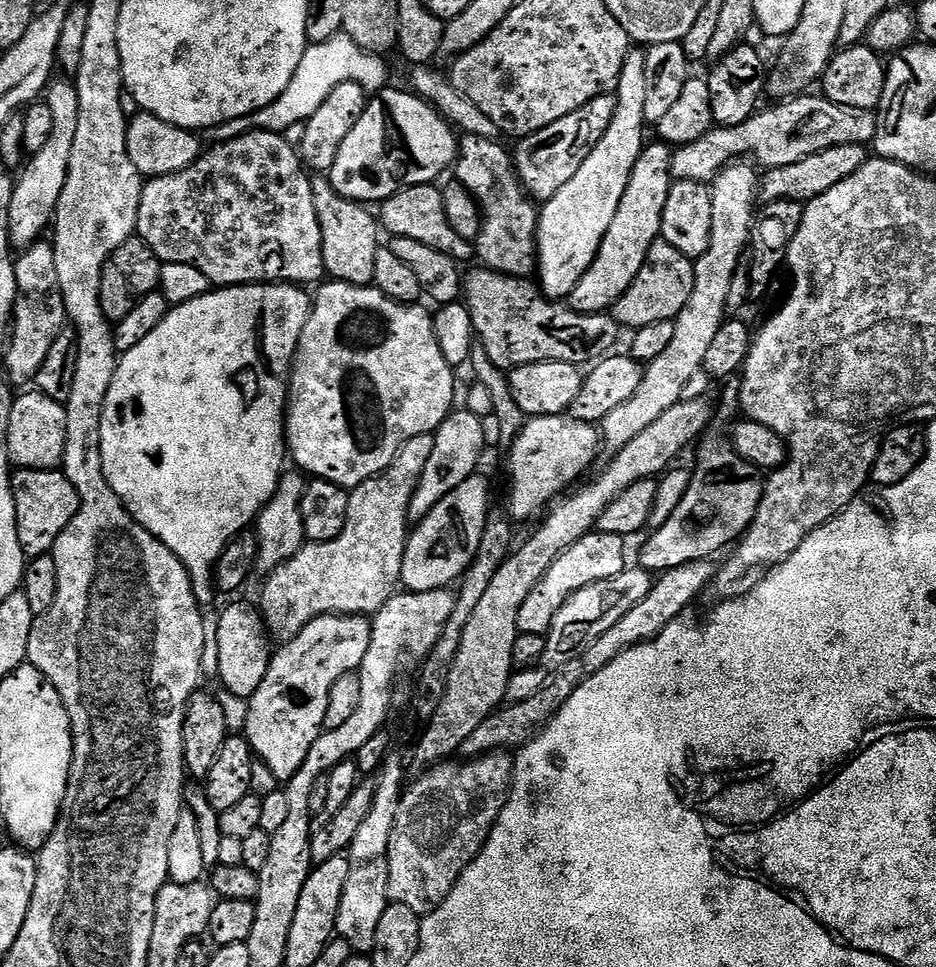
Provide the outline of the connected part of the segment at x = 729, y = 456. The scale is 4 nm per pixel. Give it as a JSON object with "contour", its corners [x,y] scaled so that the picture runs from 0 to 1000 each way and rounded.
{"contour":[[[781,461],[752,463],[741,488],[745,493],[733,507],[733,515],[724,519],[724,527],[684,567],[683,586],[704,594],[733,581],[764,576],[774,566],[785,564],[808,536],[814,519],[816,496],[804,480],[797,478]]]}

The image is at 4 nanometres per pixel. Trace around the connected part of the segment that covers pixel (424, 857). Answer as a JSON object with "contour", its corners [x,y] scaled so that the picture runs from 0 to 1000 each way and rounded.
{"contour":[[[537,777],[524,778],[519,782],[501,785],[500,790],[471,788],[458,793],[457,798],[444,812],[437,814],[428,822],[425,846],[417,862],[417,916],[415,929],[420,935],[438,937],[438,941],[456,945],[470,937],[489,912],[489,908],[502,896],[502,891],[515,878],[526,861],[526,855],[543,828],[547,817],[549,786]]]}

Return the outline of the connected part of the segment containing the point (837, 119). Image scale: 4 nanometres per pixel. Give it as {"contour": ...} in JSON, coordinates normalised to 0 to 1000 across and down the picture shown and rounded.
{"contour":[[[851,97],[839,102],[829,108],[830,112],[817,111],[811,118],[793,126],[793,130],[765,130],[746,147],[725,150],[718,158],[719,187],[732,186],[760,191],[772,174],[796,163],[802,163],[813,175],[819,176],[857,168],[857,163],[865,163],[865,159],[874,159],[874,155],[887,155],[887,151],[927,151],[935,146],[938,127],[935,115],[895,110],[876,97],[859,98]]]}

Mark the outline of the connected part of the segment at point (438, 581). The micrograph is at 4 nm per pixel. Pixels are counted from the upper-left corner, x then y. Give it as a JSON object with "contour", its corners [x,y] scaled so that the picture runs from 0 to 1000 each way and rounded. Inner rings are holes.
{"contour":[[[516,491],[503,492],[489,507],[481,507],[453,538],[439,547],[429,577],[427,604],[437,612],[458,612],[486,605],[509,576],[524,528],[521,501]]]}

